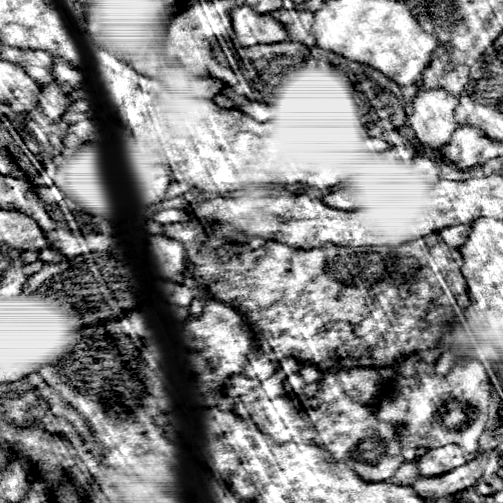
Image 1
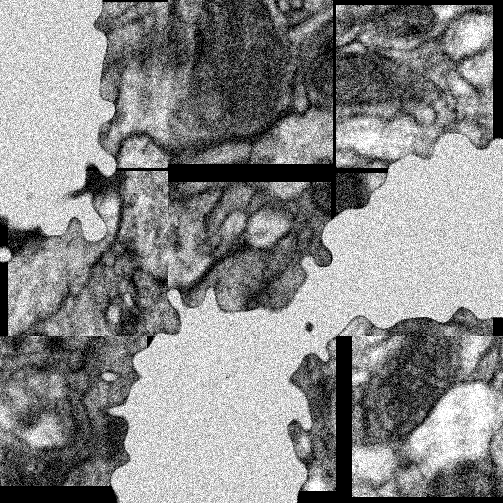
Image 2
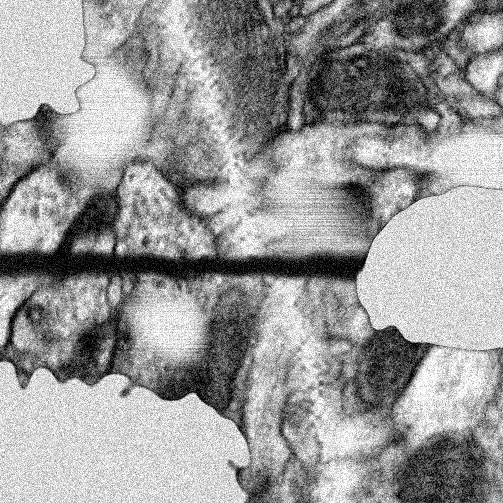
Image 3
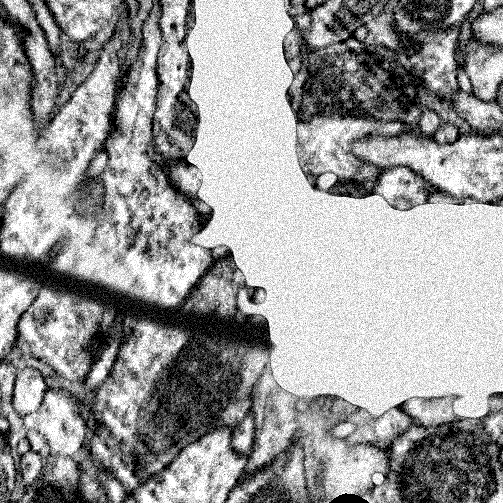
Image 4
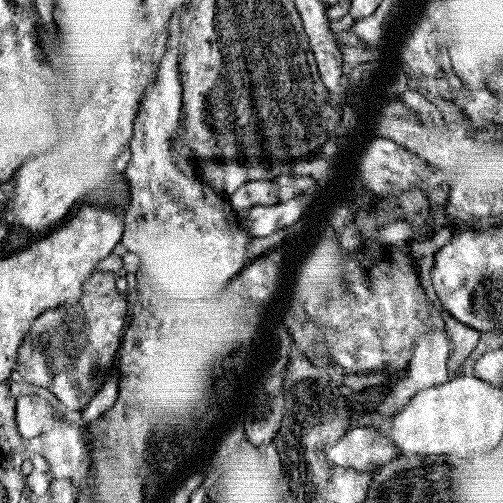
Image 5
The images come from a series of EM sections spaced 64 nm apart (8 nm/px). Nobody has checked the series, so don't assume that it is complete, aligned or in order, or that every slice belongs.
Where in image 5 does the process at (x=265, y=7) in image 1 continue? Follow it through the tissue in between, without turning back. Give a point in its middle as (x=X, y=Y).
(x=493, y=368)

